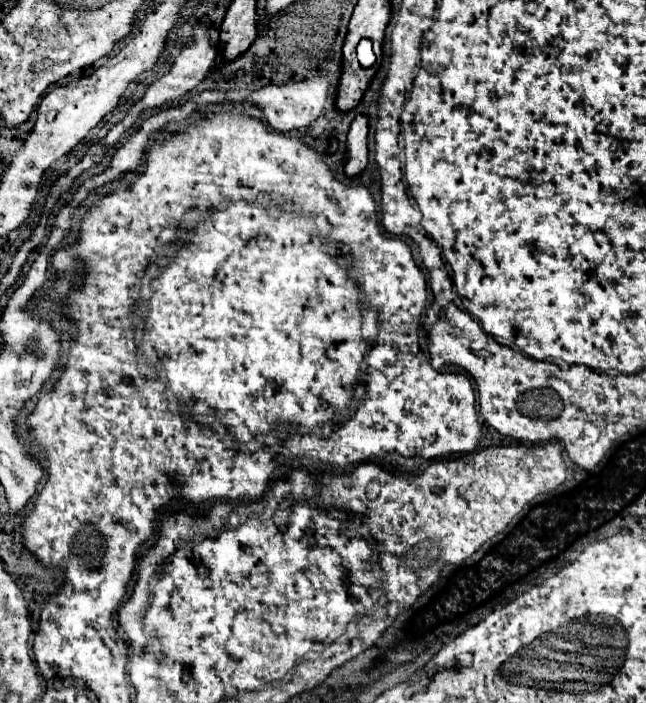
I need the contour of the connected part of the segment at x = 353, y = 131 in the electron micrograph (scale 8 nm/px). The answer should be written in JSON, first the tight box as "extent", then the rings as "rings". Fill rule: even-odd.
{"extent":[345,112,369,176],"rings":[[[359,112],[351,122],[347,134],[347,154],[345,154],[345,174],[357,176],[367,166],[367,132],[369,132],[369,116]]]}

